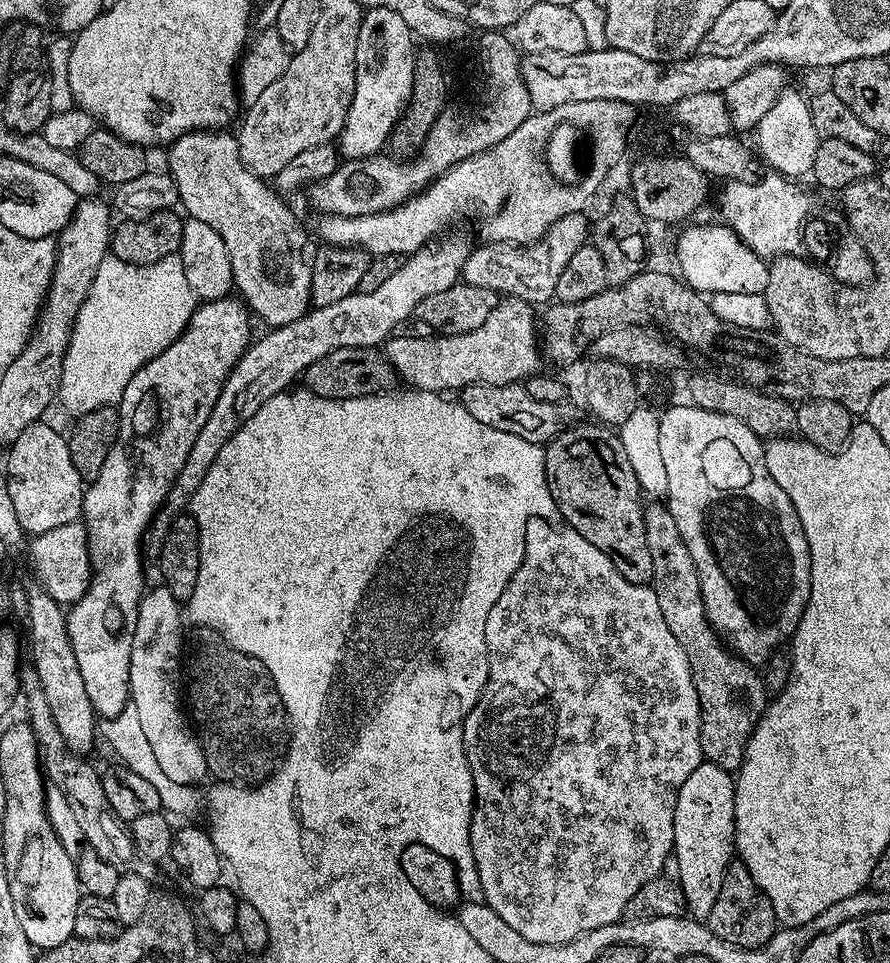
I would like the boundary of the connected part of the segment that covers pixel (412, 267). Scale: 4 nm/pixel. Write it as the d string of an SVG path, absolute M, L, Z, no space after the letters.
M456 236L438 243L422 247L409 255L401 263L400 269L391 278L386 278L382 286L378 286L378 290L357 290L346 298L338 298L338 302L313 307L308 315L281 328L265 331L261 340L256 338L249 343L248 349L226 378L222 394L218 394L218 402L214 410L210 410L210 418L206 418L206 426L202 426L198 438L194 438L194 446L190 454L186 454L186 466L182 466L174 486L169 490L164 507L156 513L150 525L151 539L153 536L156 542L163 541L174 517L189 507L194 490L202 486L202 478L206 478L206 470L210 470L214 458L218 458L218 450L222 450L228 439L250 418L254 418L254 414L258 414L261 406L274 398L274 394L291 389L306 369L334 350L383 345L399 329L402 321L414 316L422 298L439 294L461 279L470 244Z

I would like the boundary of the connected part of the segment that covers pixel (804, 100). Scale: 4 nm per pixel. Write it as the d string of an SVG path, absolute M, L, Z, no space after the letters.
M785 90L778 98L778 102L774 102L770 110L766 110L766 118L762 118L762 122L756 125L754 135L760 143L760 152L771 171L789 178L807 177L811 173L814 154L821 139L814 130L812 105L807 95L804 97L800 92Z

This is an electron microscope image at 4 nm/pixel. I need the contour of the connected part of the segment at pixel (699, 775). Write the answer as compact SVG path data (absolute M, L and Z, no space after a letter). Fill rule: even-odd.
M704 770L690 774L690 778L682 782L678 802L674 806L672 847L678 862L675 875L682 886L687 915L705 922L710 918L710 910L714 910L718 890L722 890L722 878L726 878L726 870L733 863L736 843L736 781L732 778L720 779L724 780L708 780Z

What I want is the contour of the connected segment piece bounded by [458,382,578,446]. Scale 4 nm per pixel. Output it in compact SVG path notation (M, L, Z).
M523 383L514 384L471 384L466 386L458 396L459 403L478 422L486 426L494 426L494 430L506 430L506 434L518 434L518 438L526 438L526 442L547 445L558 434L562 434L577 423L576 408L572 402L537 402L530 398Z

